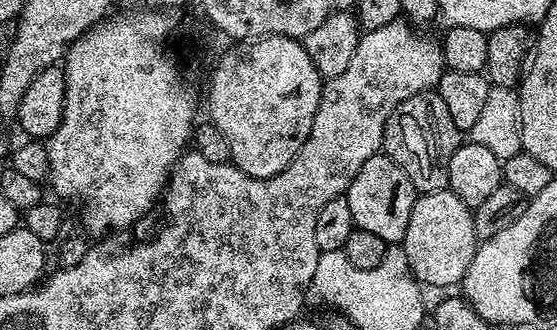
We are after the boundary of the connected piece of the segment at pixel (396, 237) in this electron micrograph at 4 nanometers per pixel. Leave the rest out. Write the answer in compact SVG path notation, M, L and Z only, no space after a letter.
M380 151L372 159L368 159L368 163L360 167L360 171L356 171L356 179L352 179L344 196L348 199L348 208L352 210L354 227L384 239L387 246L397 246L404 239L404 235L410 232L408 218L412 215L416 190L412 179L408 179L408 175L404 175L402 168L391 157L386 156L385 152Z

